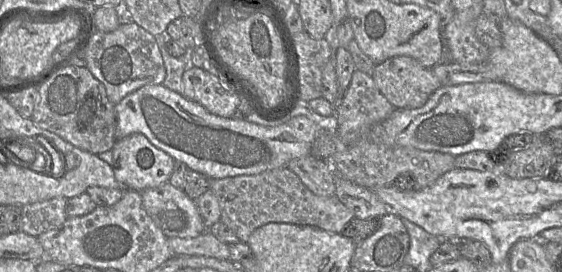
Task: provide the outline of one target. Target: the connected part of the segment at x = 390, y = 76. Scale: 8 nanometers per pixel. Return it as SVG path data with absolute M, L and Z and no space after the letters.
M396 56L375 66L372 78L396 109L417 109L442 86L431 69L408 56Z

